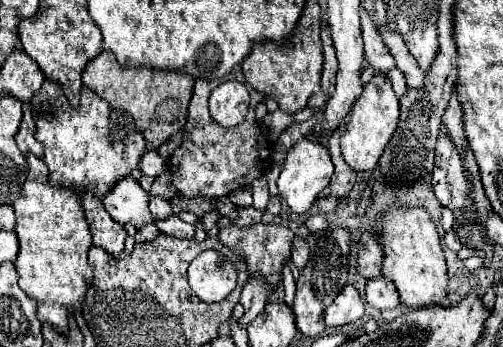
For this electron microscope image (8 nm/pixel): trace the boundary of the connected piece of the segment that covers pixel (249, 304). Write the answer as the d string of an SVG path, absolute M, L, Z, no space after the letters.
M254 276L248 280L248 284L244 286L242 296L240 296L240 302L246 310L246 314L240 318L240 328L246 328L260 314L260 310L268 302L268 296L270 296L270 290L264 286L262 278Z

